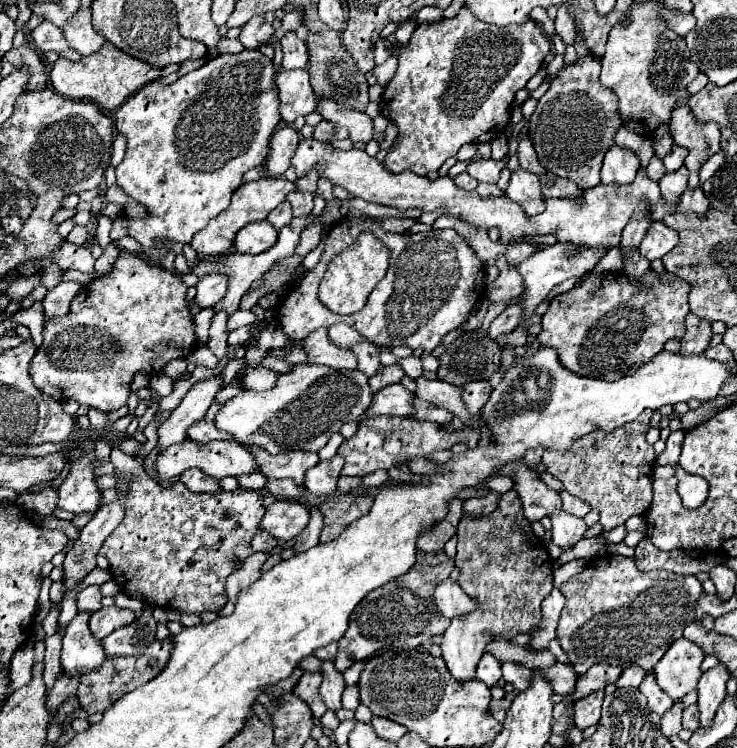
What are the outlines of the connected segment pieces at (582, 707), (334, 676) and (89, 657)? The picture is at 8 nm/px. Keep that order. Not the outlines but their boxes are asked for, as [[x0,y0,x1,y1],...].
[[574,690,604,730],[320,662,344,710],[62,612,106,676]]

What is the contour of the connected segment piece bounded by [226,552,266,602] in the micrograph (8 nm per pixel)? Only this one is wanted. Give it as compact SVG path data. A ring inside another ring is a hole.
M256 552L250 558L246 558L246 562L242 562L242 566L234 574L228 576L226 594L228 594L230 602L236 602L240 590L252 586L260 578L260 570L262 570L264 562L266 562L266 554Z

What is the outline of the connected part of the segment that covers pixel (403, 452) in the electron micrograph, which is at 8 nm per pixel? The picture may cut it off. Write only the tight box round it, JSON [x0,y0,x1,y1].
[338,416,478,478]

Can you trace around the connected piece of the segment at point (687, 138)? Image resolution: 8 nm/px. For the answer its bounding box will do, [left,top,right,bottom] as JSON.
[672,106,720,188]

